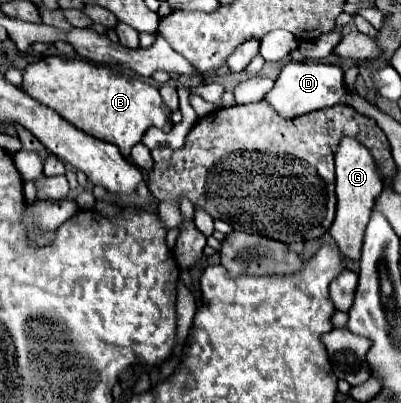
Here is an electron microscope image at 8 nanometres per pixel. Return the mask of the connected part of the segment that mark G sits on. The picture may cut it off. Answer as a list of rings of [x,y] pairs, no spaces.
[[[342,137],[340,139],[334,163],[336,163],[336,199],[338,199],[338,207],[336,207],[336,219],[330,227],[330,235],[334,237],[338,249],[346,257],[358,259],[372,207],[376,203],[376,197],[382,193],[384,183],[380,179],[378,165],[376,165],[372,153],[368,151],[368,147],[364,147],[360,141],[356,141],[352,137]]]

